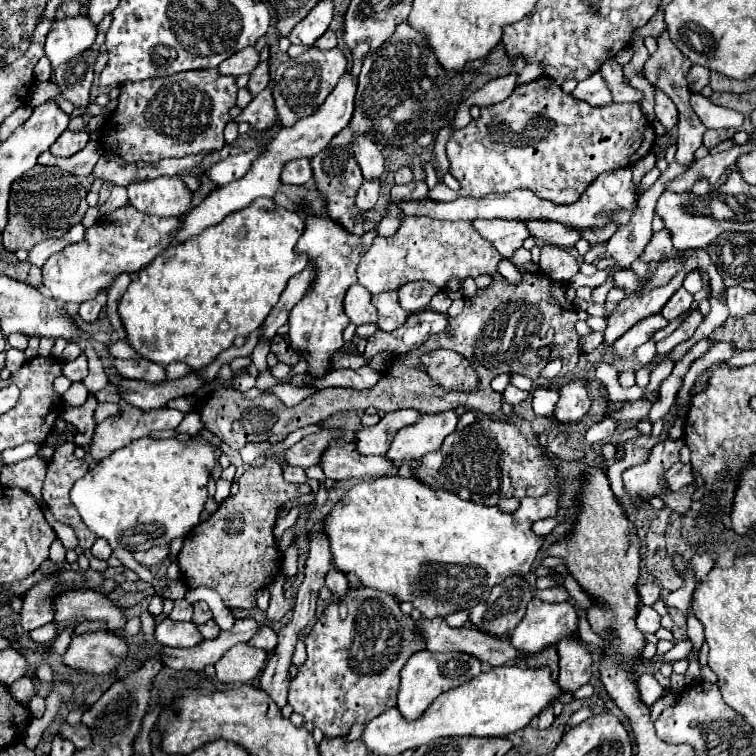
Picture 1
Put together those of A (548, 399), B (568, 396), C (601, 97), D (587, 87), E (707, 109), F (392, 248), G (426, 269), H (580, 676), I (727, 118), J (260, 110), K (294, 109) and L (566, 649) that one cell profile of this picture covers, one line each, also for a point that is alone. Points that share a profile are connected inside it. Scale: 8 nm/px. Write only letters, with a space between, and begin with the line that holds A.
A
B
C D
E I
F G
H L
J
K

